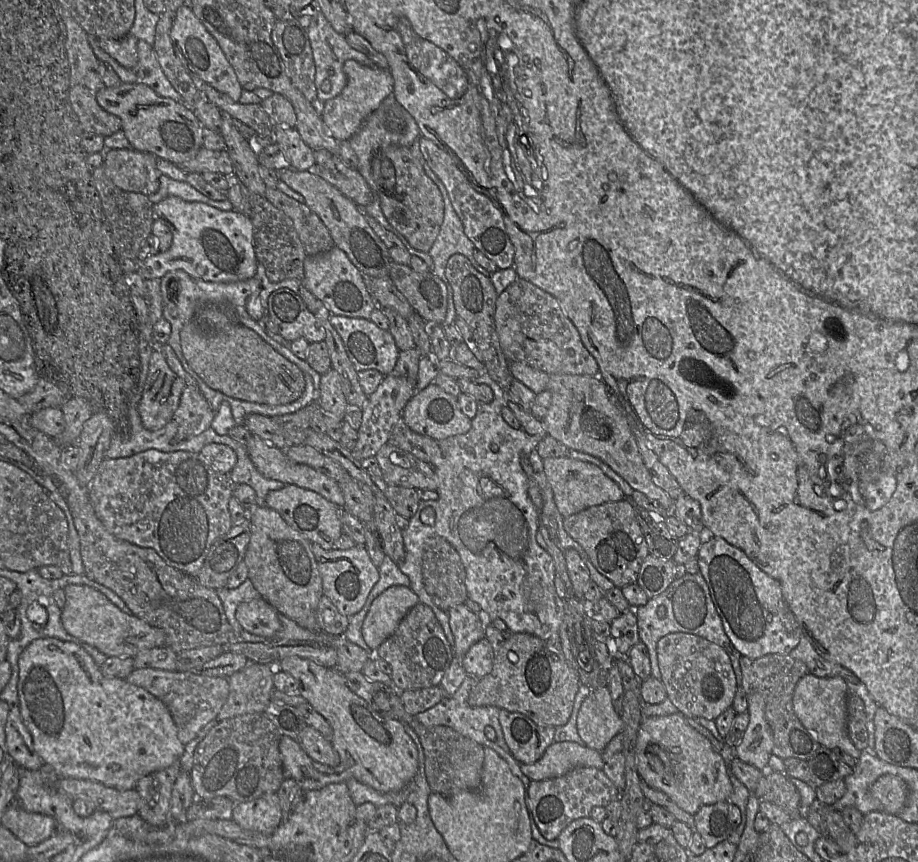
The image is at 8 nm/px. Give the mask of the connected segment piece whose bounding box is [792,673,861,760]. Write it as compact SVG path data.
M807 673L795 686L792 698L793 710L803 726L816 736L822 747L840 748L857 760L861 751L854 746L847 733L847 691L846 682L839 676L817 677Z

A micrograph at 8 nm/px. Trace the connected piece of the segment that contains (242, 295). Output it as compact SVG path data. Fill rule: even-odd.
M258 263L258 264L257 264L257 269L256 269L256 272L255 272L255 274L254 274L254 275L253 275L253 276L252 276L252 277L251 277L251 278L249 278L249 279L247 279L247 280L241 280L241 281L235 281L235 282L213 282L213 281L205 281L205 280L202 280L202 279L199 279L199 278L195 278L195 277L193 277L193 276L191 276L191 275L189 275L189 274L188 274L188 273L186 273L186 272L185 272L185 271L183 271L183 270L172 270L172 271L169 271L169 272L167 272L167 273L166 273L166 274L165 274L165 275L164 275L164 276L163 276L163 277L162 277L162 278L161 278L161 279L160 279L160 292L161 292L161 297L162 297L162 313L163 313L163 317L164 317L164 318L165 318L165 319L166 319L166 320L167 320L167 321L168 321L168 322L169 322L169 323L170 323L170 325L171 325L171 333L170 333L170 336L169 336L169 339L168 339L168 345L170 345L170 347L171 347L171 348L172 348L172 349L173 349L173 351L174 351L174 353L175 353L175 354L176 354L176 356L177 356L177 358L178 358L178 359L179 359L179 360L180 360L180 362L181 362L181 364L182 364L182 366L183 366L183 369L184 369L184 370L185 370L185 371L186 371L186 372L187 372L187 373L188 373L188 374L189 374L189 375L190 375L190 376L191 376L191 377L192 377L192 378L193 378L193 379L194 379L194 380L195 380L195 382L196 382L196 385L197 385L197 387L198 387L198 389L199 389L199 391L200 391L200 392L201 392L201 393L202 393L202 395L203 395L203 394L204 394L204 395L205 395L205 396L207 396L207 397L208 397L208 401L209 401L209 402L210 402L210 404L211 404L211 406L212 406L212 408L213 408L213 409L214 409L214 410L215 410L215 411L216 411L216 412L217 412L217 411L218 411L218 409L219 409L219 408L220 408L220 405L221 405L221 403L222 403L222 402L224 402L224 401L226 401L226 399L225 399L225 397L228 397L228 398L230 398L230 399L233 399L233 400L237 400L237 401L243 401L243 400L239 400L239 399L234 399L234 398L231 398L231 397L229 397L229 396L226 396L226 395L225 395L225 394L223 394L223 393L221 393L221 392L219 392L219 391L217 391L217 390L214 390L214 389L211 389L211 388L210 388L210 387L209 387L209 386L207 386L207 384L206 384L206 383L205 383L205 382L204 382L204 381L203 381L203 380L202 380L202 379L201 379L201 378L200 378L200 377L199 377L199 376L198 376L198 375L197 375L197 374L196 374L196 373L195 373L195 372L194 372L194 370L193 370L193 369L192 369L192 368L191 368L191 367L190 367L190 365L189 365L189 364L188 364L188 362L187 362L187 360L186 360L186 359L185 359L185 358L184 358L184 356L183 356L183 353L182 353L182 349L181 349L181 344L180 344L180 332L181 332L181 330L182 330L182 327L183 327L183 326L184 326L184 324L185 324L185 323L186 323L186 322L188 322L188 321L189 321L189 320L197 320L197 321L198 321L198 313L199 313L199 312L200 312L200 310L203 310L203 309L204 309L204 308L206 308L206 307L208 307L208 306L229 306L229 307L231 307L231 308L232 308L232 309L233 309L233 310L234 310L234 312L235 312L235 315L236 315L236 317L237 317L237 321L238 321L238 323L239 323L239 324L241 324L241 325L244 325L244 326L246 326L246 327L248 327L248 328L250 328L250 329L251 329L251 330L253 330L253 331L255 331L255 332L256 332L256 333L257 333L257 334L258 334L258 335L259 335L259 336L260 336L260 337L261 337L261 338L262 338L262 339L263 339L263 340L264 340L264 341L266 341L266 342L267 342L267 343L268 343L268 344L269 344L269 345L270 345L270 346L271 346L271 347L273 347L273 348L274 348L274 349L275 349L275 350L276 350L276 351L277 351L277 352L278 352L278 353L279 353L279 354L280 354L280 355L282 355L282 356L283 356L283 357L285 357L285 358L286 358L286 359L287 359L287 360L289 360L289 361L290 361L290 362L292 362L292 363L294 363L294 364L295 364L295 365L297 365L297 367L298 367L298 368L299 368L299 369L301 369L301 370L302 370L302 371L303 371L303 373L307 373L307 374L309 374L309 375L310 375L310 376L311 376L311 378L312 378L312 380L313 380L313 386L314 386L314 401L317 401L317 402L318 402L318 392L319 392L319 388L320 388L320 379L321 379L321 374L319 374L319 373L318 373L318 372L317 372L317 371L315 371L315 370L314 370L314 369L313 369L313 368L312 368L312 367L311 367L311 366L310 366L310 365L309 365L309 364L308 364L308 363L307 363L307 362L306 362L306 361L305 361L305 360L302 360L302 359L300 359L300 358L298 358L298 357L297 357L297 356L296 356L296 355L294 355L294 354L293 354L293 353L292 353L292 352L291 352L291 351L290 351L290 349L289 349L289 348L288 348L288 347L286 347L286 346L284 346L284 345L282 345L282 344L280 344L280 343L278 343L278 342L276 342L276 341L275 341L275 340L274 340L274 339L272 339L272 338L271 338L271 337L270 337L270 336L269 336L269 335L268 335L268 334L267 334L267 333L266 333L266 332L265 332L265 331L264 331L264 330L263 330L263 329L262 329L262 328L261 328L261 327L264 327L264 328L265 328L265 329L266 329L266 324L265 324L265 322L266 322L266 320L267 320L267 318L269 318L269 311L268 311L268 297L269 297L269 295L270 295L270 294L271 294L271 293L272 293L272 292L274 292L274 291L275 291L275 290L277 290L277 289L280 289L280 288L283 288L283 287L286 287L286 288L290 288L290 289L291 289L291 290L292 290L292 291L293 291L293 292L295 292L295 293L298 293L298 292L299 292L299 289L300 289L300 285L301 285L301 281L300 281L300 280L296 280L296 279L285 279L285 280L282 280L282 281L280 281L280 282L271 282L271 281L270 281L270 280L269 280L269 279L268 279L268 277L267 277L267 275L266 275L266 271L265 271L265 268L264 268L264 266L263 266L263 265L262 265L262 264L260 264L260 263ZM253 293L259 293L259 296L260 296L260 299L261 299L261 301L262 301L262 305L263 305L263 316L262 316L262 318L261 318L261 319L260 319L260 320L257 320L257 321L255 321L255 320L254 320L254 319L252 319L252 318L251 318L251 317L250 317L250 316L249 316L249 314L248 314L248 313L247 313L247 311L246 311L246 299L247 299L247 298L248 298L248 297L249 297L249 296L250 296L250 295L251 295L251 294L253 294Z

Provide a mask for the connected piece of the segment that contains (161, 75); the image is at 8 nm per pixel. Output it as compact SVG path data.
M138 40L137 50L137 74L139 76L137 82L146 84L162 97L183 102L182 96L166 77L153 46L144 40Z

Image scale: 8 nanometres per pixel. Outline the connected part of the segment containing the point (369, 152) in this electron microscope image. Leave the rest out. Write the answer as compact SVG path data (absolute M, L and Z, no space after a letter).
M391 94L368 116L362 127L353 135L353 140L349 140L351 147L355 150L355 154L358 158L356 169L366 182L371 184L375 194L378 194L378 187L373 178L371 163L376 152L386 146L401 146L409 148L414 140L419 137L421 137L420 129L415 119Z

